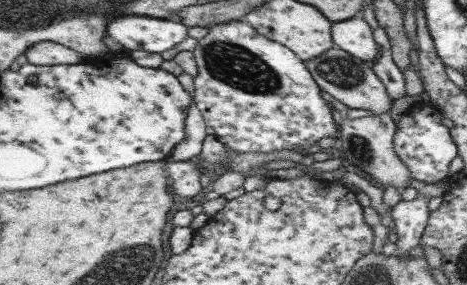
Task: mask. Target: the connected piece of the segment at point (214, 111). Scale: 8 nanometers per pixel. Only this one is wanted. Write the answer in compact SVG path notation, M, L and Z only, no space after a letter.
M242 19L209 27L209 35L198 40L194 57L198 61L195 78L195 104L202 111L208 127L214 129L220 142L232 151L273 153L284 149L307 152L314 142L336 136L340 132L339 116L322 98L322 89L316 83L303 57L297 56L285 44L279 44L256 32Z

